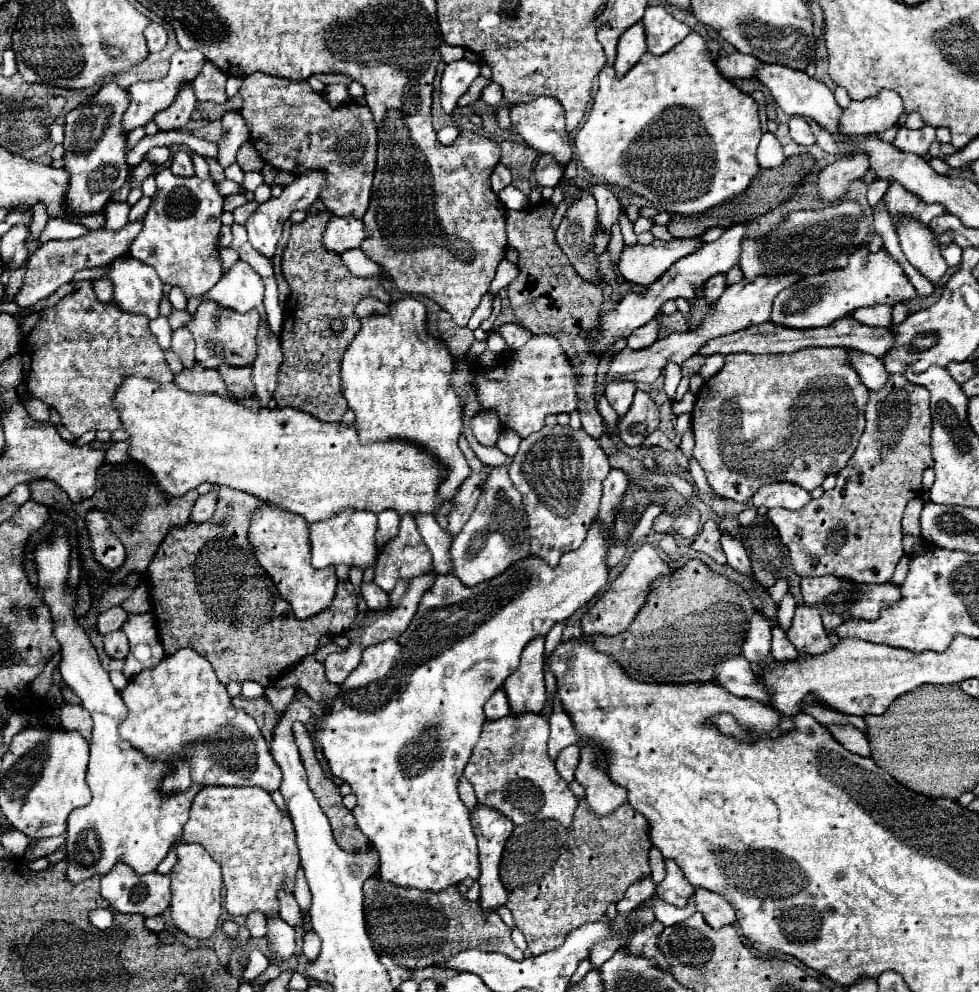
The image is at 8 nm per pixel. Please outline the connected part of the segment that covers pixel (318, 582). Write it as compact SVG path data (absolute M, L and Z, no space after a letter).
M266 506L250 518L248 538L250 538L250 544L254 546L256 560L270 574L280 596L290 602L294 614L300 620L312 618L320 610L330 608L330 602L334 600L334 594L336 594L338 578L334 574L334 568L324 568L324 570L312 568L310 528L304 518L298 518L296 514L286 514L286 510L276 506Z

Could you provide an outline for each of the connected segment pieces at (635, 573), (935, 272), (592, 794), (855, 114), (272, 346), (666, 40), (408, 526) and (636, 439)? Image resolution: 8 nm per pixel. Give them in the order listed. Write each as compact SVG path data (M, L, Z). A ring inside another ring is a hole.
M642 544L632 558L628 560L624 572L610 584L610 588L596 600L596 604L582 616L582 632L588 636L602 634L602 636L616 636L624 632L634 616L640 612L640 608L646 604L646 598L652 590L652 584L660 578L670 578L674 574L674 568L668 562L662 562L658 552L650 544Z
M902 220L896 224L896 232L908 262L932 284L938 284L946 274L948 264L934 244L934 234L930 234L928 226L916 220Z
M590 744L580 746L580 764L576 768L576 780L586 788L588 808L598 816L612 814L618 806L626 802L626 790L610 782L610 778L606 776L604 752L600 748L594 750L594 746Z
M880 90L874 98L862 102L850 102L840 120L840 130L844 134L874 134L886 132L896 126L902 116L904 106L896 92Z
M262 320L258 330L258 358L252 366L252 382L256 386L256 400L260 406L268 406L276 388L276 374L282 362L282 348L278 336L268 330L268 324Z
M650 6L642 18L642 24L646 28L648 52L654 56L666 54L692 32L690 26L676 20L664 6Z
M406 514L400 520L400 532L390 540L380 556L374 570L374 582L390 592L398 580L410 582L418 576L424 576L432 570L432 554L426 548L420 532L416 528L414 516Z
M636 392L632 408L618 420L618 436L626 446L640 446L658 428L658 406L646 392Z

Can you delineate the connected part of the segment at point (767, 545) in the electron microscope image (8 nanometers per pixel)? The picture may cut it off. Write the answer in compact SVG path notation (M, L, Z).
M758 516L750 526L744 526L740 538L744 540L744 548L752 560L754 578L760 582L760 586L768 590L778 578L784 578L790 586L788 592L796 598L796 606L802 606L800 578L792 570L790 552L766 516Z

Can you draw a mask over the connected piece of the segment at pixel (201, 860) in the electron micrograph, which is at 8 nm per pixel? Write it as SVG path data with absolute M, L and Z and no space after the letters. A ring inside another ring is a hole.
M176 842L174 844L178 862L170 870L170 890L172 890L172 922L178 930L186 932L194 938L208 938L212 936L220 910L222 910L222 870L220 866L210 858L208 850L198 844L186 844Z

